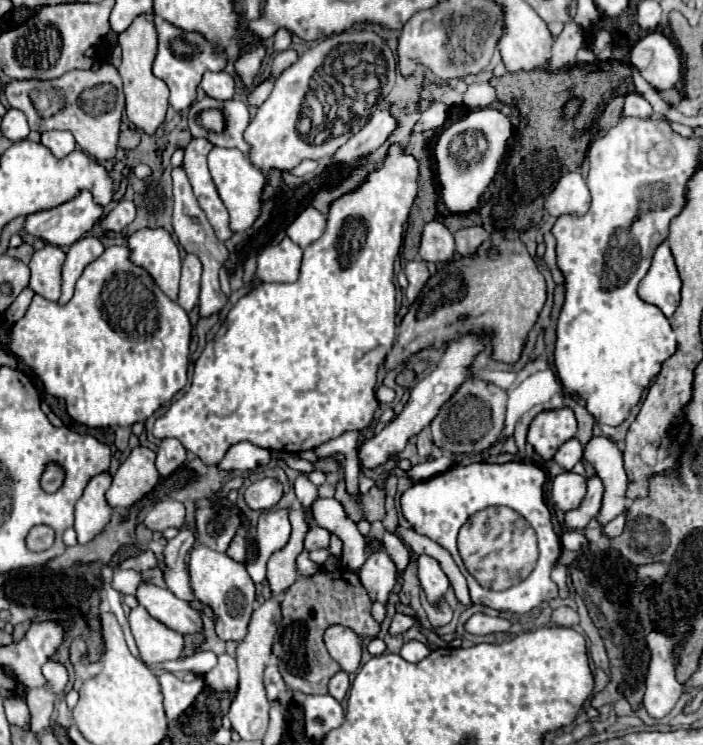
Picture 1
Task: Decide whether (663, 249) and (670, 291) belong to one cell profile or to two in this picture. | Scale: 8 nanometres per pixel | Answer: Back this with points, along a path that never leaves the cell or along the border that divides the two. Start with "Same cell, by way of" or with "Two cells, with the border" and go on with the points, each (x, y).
Same cell, by way of (663, 268)

